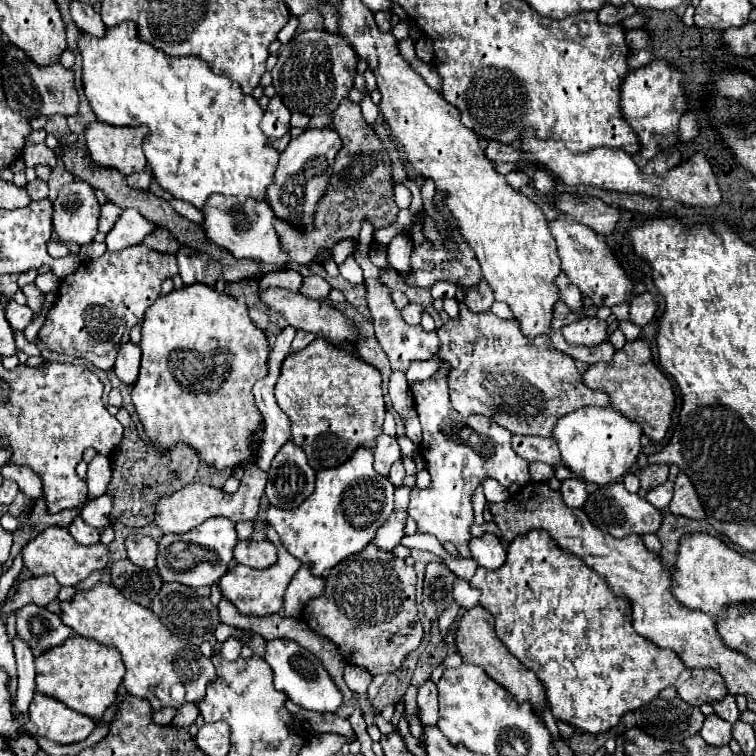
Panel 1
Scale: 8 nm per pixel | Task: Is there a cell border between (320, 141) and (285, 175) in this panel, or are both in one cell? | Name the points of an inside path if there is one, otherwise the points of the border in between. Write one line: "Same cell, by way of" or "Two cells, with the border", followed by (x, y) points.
Same cell, by way of (299, 156)

